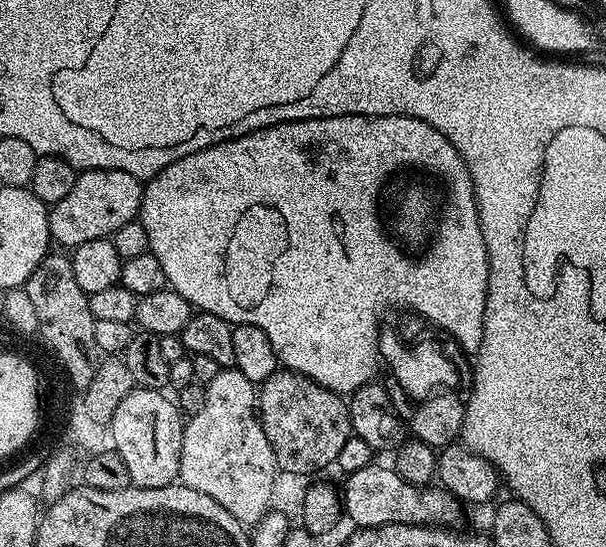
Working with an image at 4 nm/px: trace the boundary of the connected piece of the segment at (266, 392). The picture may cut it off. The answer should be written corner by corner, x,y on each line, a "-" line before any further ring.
286,368
260,385
257,412
273,448
275,465
282,473
311,474
334,465
342,445
352,437
346,399

